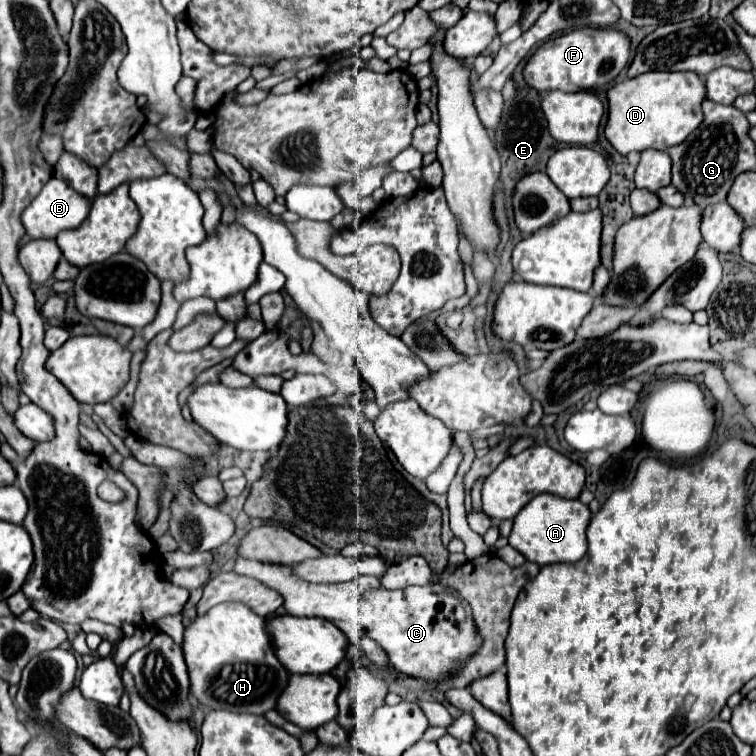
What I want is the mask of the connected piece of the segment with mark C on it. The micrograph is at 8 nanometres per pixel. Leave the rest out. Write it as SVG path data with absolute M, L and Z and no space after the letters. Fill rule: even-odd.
M437 584L407 586L405 590L375 588L365 592L353 628L375 640L399 672L431 684L445 680L463 660L471 658L481 644L469 606Z

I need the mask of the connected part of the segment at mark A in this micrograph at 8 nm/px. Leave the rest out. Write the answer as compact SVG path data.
M555 494L535 496L523 510L513 518L513 530L509 534L509 544L519 550L527 560L545 566L555 562L579 562L587 552L585 530L589 526L591 512L579 500L559 498Z

